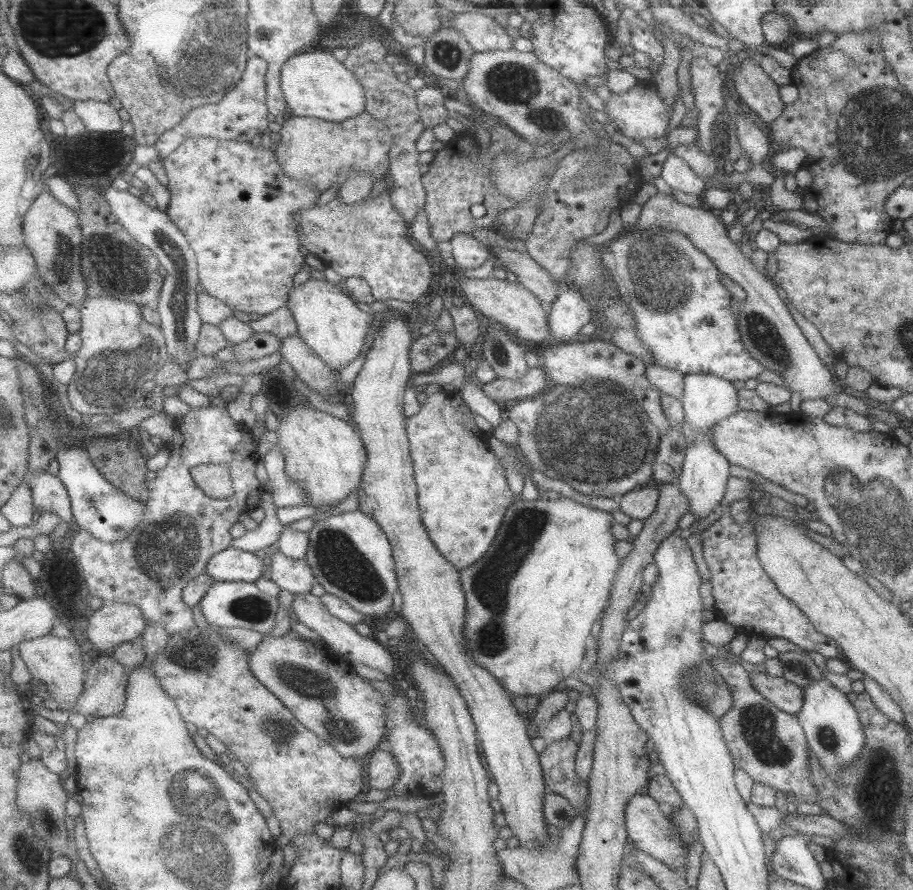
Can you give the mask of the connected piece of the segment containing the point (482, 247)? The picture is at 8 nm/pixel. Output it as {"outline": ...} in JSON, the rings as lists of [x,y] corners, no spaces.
{"outline":[[[456,234],[450,240],[450,244],[456,266],[461,269],[476,269],[483,266],[493,253],[493,249],[489,245],[479,242],[470,234]]]}

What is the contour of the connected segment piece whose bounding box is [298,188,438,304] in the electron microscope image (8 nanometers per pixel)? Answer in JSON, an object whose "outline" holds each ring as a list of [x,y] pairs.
{"outline":[[[390,188],[381,191],[376,198],[365,198],[363,201],[354,204],[343,204],[343,202],[339,202],[339,200],[335,198],[324,206],[316,206],[310,211],[305,211],[301,216],[299,216],[298,222],[300,222],[300,233],[298,239],[302,242],[302,245],[306,247],[309,252],[320,257],[325,266],[333,269],[342,277],[343,281],[346,281],[347,278],[351,278],[351,276],[359,276],[360,278],[367,280],[377,301],[391,300],[391,298],[393,298],[416,304],[415,300],[417,300],[417,298],[421,299],[421,296],[430,290],[432,280],[437,279],[436,274],[438,268],[435,265],[431,265],[431,262],[429,262],[427,258],[426,251],[421,249],[413,240],[413,237],[411,236],[411,225],[407,224],[406,220],[403,219],[403,214],[399,213],[397,209],[393,207]]]}

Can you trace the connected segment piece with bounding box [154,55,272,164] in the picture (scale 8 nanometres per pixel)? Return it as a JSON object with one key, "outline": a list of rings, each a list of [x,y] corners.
{"outline":[[[251,55],[246,72],[242,75],[237,88],[226,94],[225,100],[217,104],[206,104],[187,115],[183,123],[165,132],[154,145],[161,155],[161,163],[173,155],[187,140],[207,137],[219,141],[235,140],[251,143],[255,136],[262,135],[269,129],[269,87],[268,74],[272,64],[269,60]]]}

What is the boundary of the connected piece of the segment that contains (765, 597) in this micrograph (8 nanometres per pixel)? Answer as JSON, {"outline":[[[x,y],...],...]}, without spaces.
{"outline":[[[726,511],[700,533],[702,557],[710,572],[714,609],[721,612],[725,623],[744,632],[747,637],[783,638],[803,651],[819,653],[826,659],[842,658],[835,641],[817,632],[799,608],[777,590],[775,583],[761,568],[756,557],[756,518],[757,515],[751,511],[749,518],[738,525]]]}

